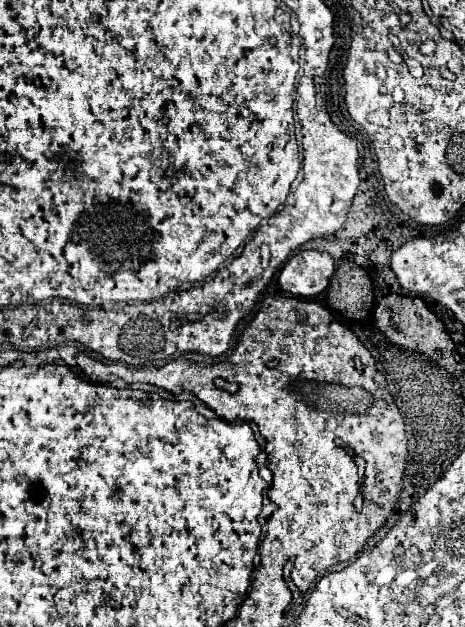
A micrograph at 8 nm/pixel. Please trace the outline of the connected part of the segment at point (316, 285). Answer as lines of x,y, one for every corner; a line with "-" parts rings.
324,251
296,253
280,271
278,283
296,297
314,297
330,285
338,263

